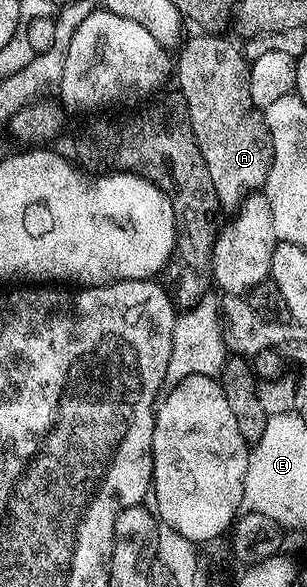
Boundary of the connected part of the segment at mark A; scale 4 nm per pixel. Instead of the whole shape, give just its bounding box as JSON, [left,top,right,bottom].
[174,32,272,211]

